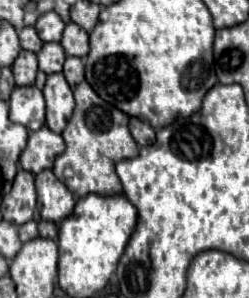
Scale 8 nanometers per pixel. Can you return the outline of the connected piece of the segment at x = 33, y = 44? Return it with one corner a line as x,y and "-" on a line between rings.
25,27
25,29
19,33
19,39
21,39
21,49
27,49
27,51
33,51
33,53
39,53
41,47
43,47
43,41
39,39
35,27

